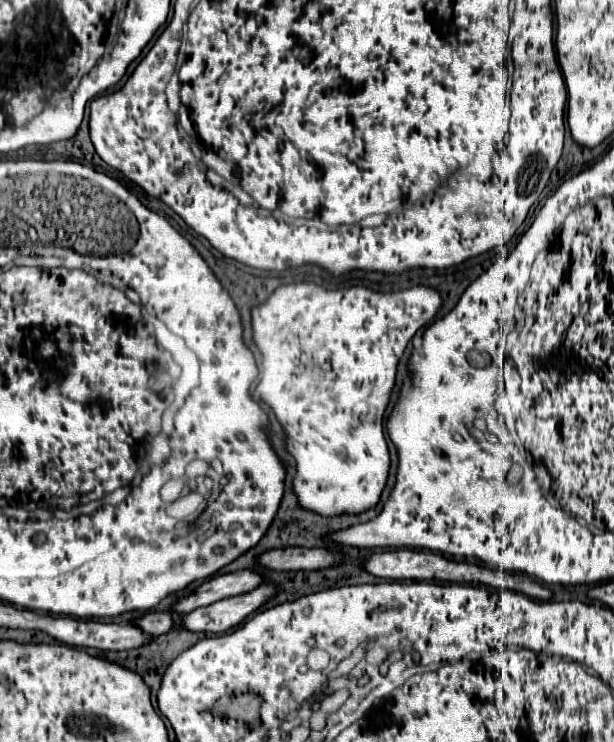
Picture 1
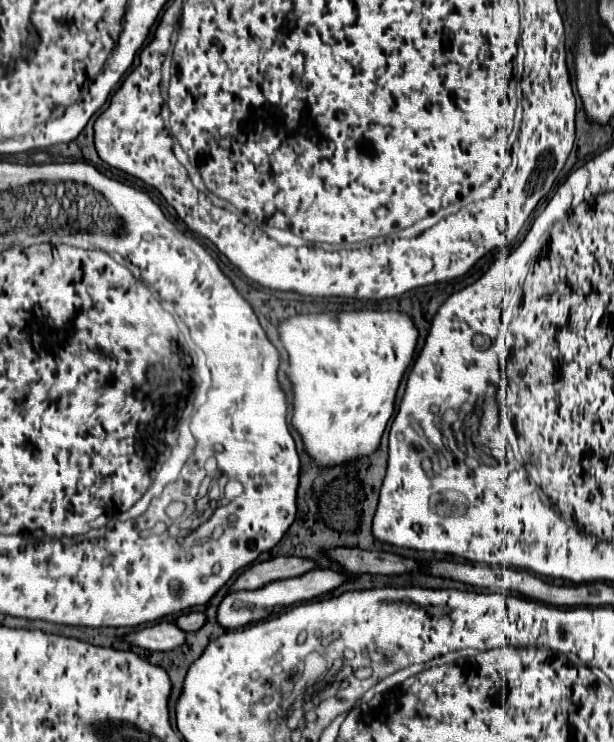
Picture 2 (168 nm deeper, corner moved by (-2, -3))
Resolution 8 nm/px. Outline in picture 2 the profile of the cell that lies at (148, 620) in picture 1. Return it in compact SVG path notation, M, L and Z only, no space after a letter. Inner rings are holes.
M202 612L182 614L182 616L176 620L176 624L178 624L184 632L196 632L196 630L200 630L200 628L204 626L204 622L206 622L206 614L202 614Z

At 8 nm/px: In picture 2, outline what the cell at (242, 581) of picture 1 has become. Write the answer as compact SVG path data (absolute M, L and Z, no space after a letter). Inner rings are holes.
M276 556L264 562L258 562L254 566L250 566L248 570L244 570L238 580L234 582L232 590L254 590L254 588L262 588L268 582L274 580L284 580L284 578L294 578L294 576L302 576L304 572L316 568L318 562L312 558L298 558L298 556Z

